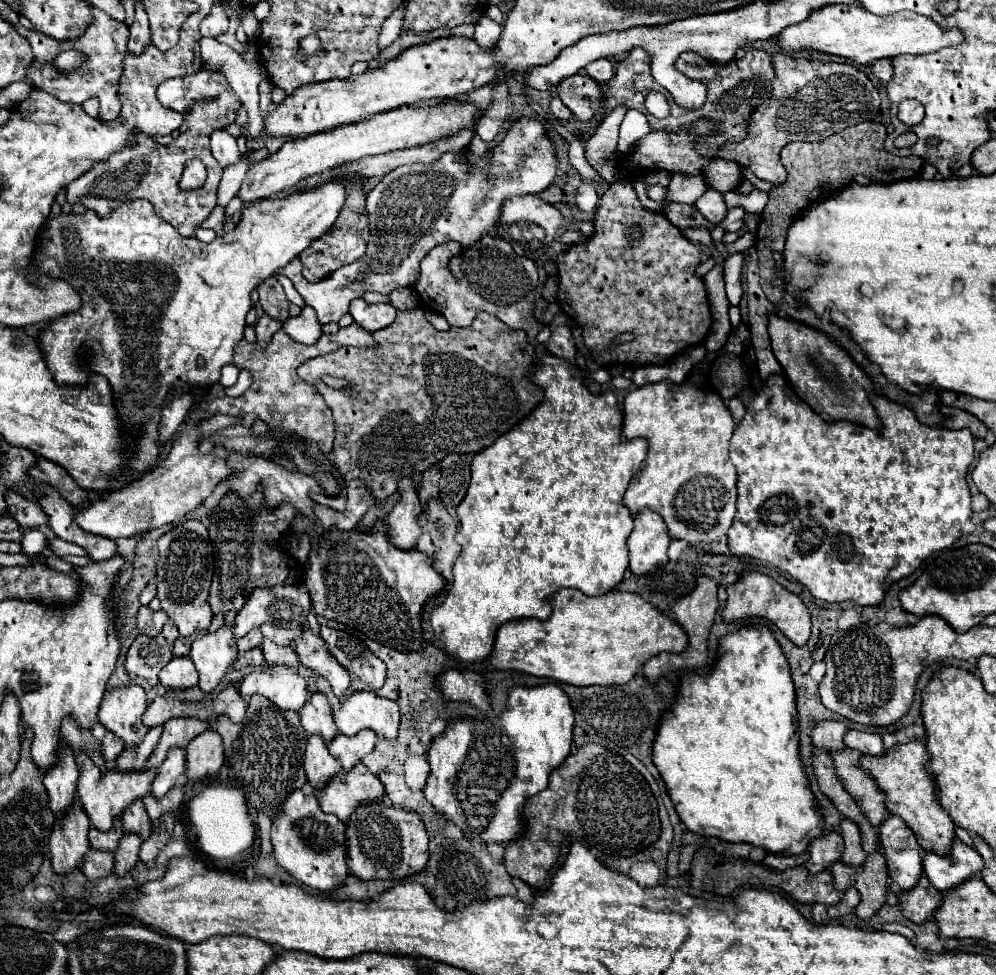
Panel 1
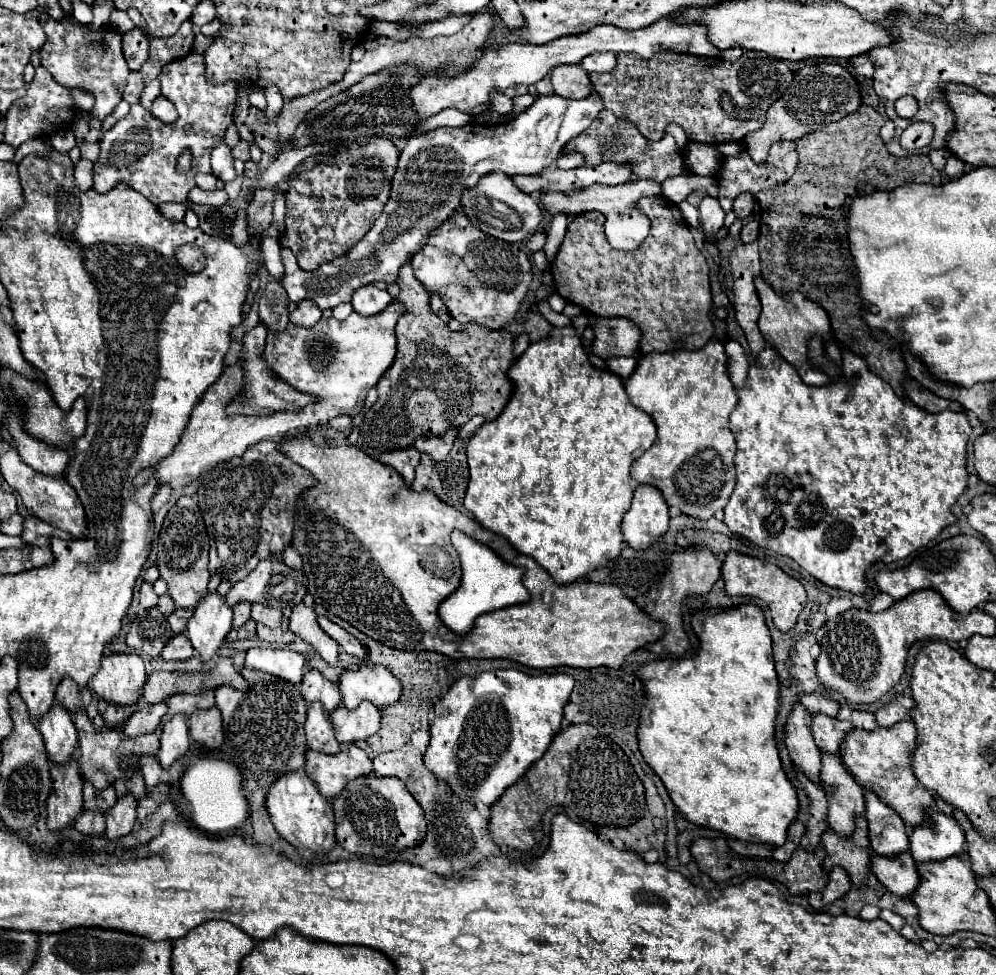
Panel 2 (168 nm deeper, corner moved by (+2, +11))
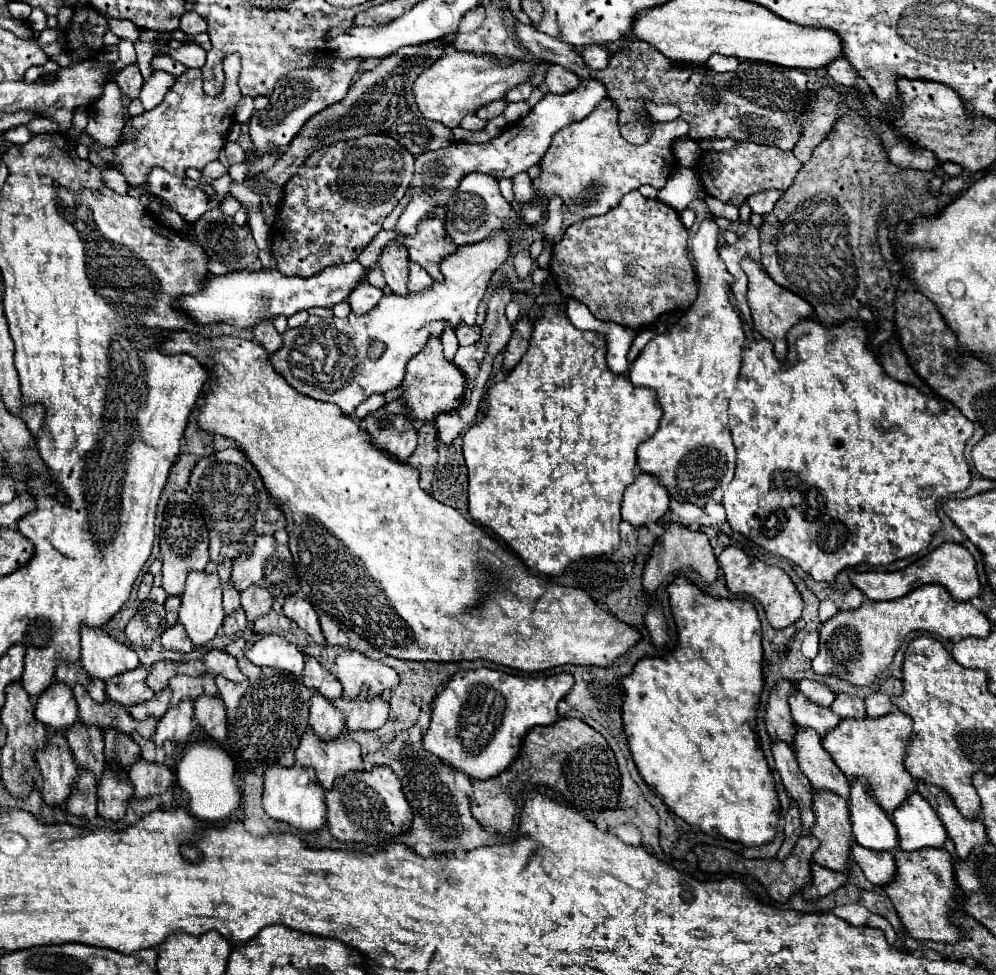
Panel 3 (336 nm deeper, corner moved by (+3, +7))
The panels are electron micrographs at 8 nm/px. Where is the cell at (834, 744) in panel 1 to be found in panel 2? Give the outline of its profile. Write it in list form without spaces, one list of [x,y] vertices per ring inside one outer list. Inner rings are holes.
[[[805,693],[801,697],[803,701],[803,707],[815,715],[815,713],[827,713],[829,717],[837,717],[837,711],[839,711],[839,703],[821,695],[821,693]]]

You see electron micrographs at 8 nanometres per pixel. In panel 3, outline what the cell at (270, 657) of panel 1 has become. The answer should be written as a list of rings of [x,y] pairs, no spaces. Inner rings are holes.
[[[274,611],[254,623],[256,633],[286,633],[290,627],[292,627],[292,621],[284,615],[276,615]]]

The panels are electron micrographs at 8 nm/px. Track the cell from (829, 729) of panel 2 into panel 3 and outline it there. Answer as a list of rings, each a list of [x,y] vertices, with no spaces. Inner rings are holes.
[[[796,691],[790,697],[790,709],[798,727],[814,729],[816,733],[820,733],[820,737],[824,737],[828,731],[832,731],[840,723],[840,719],[836,717],[836,713],[830,711],[830,707],[814,705],[806,697],[802,697],[800,691]]]

